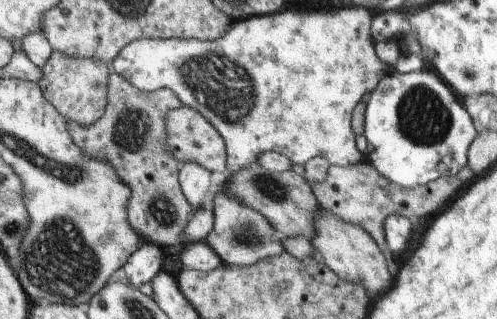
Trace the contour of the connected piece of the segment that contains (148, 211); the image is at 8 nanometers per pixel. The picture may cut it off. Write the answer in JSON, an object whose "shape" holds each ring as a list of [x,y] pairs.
{"shape":[[[110,65],[107,106],[102,117],[92,125],[67,122],[68,133],[82,153],[86,153],[86,157],[102,157],[102,161],[108,161],[120,181],[130,189],[130,227],[142,241],[156,243],[162,248],[179,243],[179,237],[194,211],[179,184],[180,163],[166,147],[166,115],[170,109],[178,109],[182,104],[170,89],[150,93],[140,91]]]}

